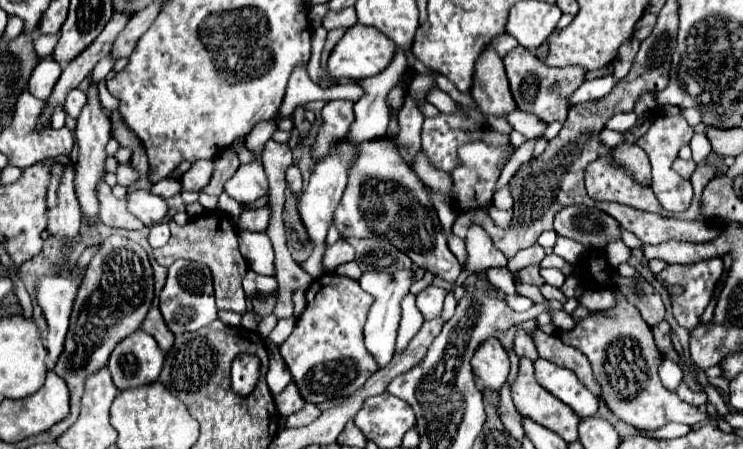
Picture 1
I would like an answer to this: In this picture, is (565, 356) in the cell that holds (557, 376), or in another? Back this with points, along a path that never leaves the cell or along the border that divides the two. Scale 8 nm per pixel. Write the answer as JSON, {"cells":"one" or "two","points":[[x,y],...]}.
{"cells":"two","points":[[539,358],[571,369],[579,378],[579,381],[586,385],[586,388],[589,388],[590,392],[594,393],[594,396],[599,397]]}

